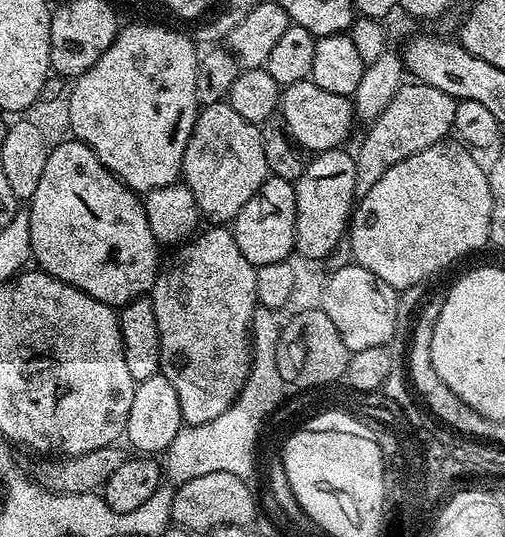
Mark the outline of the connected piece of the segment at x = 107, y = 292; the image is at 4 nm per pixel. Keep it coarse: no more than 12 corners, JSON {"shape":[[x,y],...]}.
{"shape":[[90,146],[49,151],[32,260],[113,310],[162,259],[144,201]]}

